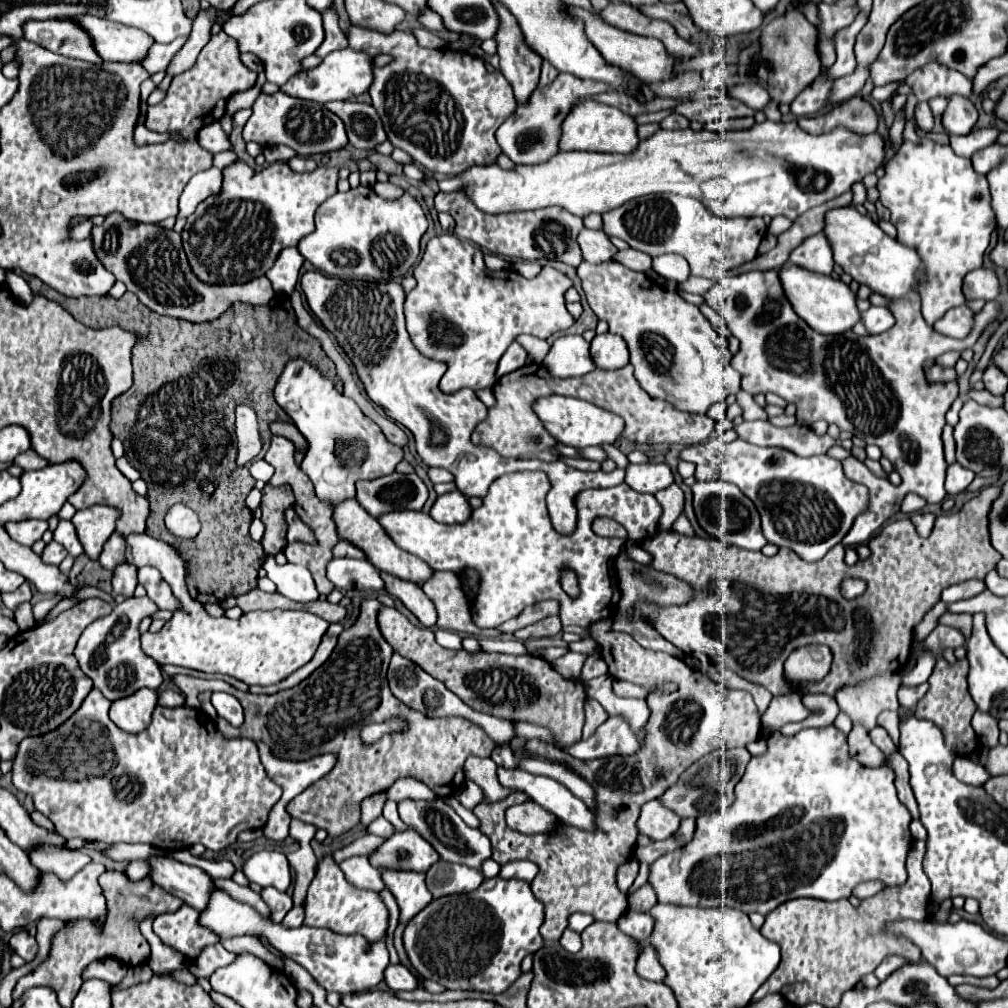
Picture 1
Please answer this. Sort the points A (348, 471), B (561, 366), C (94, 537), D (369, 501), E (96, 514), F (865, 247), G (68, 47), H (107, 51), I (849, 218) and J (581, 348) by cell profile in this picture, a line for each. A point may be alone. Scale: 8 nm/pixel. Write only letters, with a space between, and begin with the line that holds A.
A
B J
C E
D
F I
G
H

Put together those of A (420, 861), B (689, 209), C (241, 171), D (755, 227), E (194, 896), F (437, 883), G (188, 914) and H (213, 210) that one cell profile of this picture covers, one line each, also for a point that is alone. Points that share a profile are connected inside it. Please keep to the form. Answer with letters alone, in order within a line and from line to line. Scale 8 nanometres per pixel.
A
B D
C H
E
F
G

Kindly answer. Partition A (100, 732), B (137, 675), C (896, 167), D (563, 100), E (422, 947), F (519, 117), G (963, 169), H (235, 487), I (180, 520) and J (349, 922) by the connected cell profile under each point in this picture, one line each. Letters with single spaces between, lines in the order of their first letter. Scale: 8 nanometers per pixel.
A
B
C G
D F
E
H
I
J

